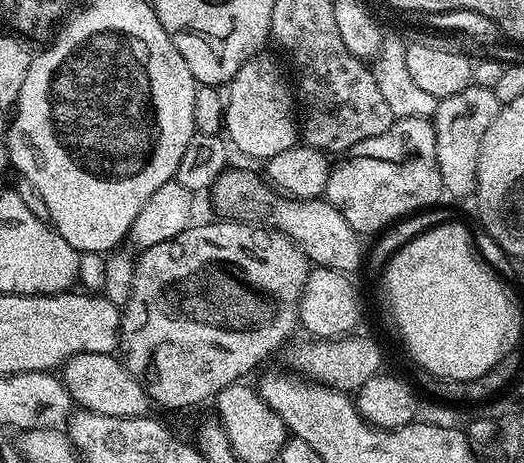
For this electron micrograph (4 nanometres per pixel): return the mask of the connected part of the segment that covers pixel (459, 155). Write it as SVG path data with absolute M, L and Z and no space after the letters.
M475 84L462 92L454 92L454 96L439 99L431 123L436 133L438 172L442 176L444 194L447 197L464 198L467 194L468 197L475 195L480 141L488 125L496 119L501 105L492 89L487 90Z

